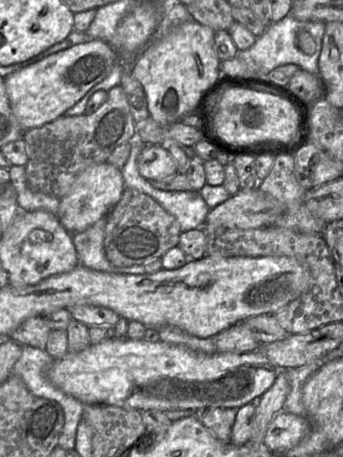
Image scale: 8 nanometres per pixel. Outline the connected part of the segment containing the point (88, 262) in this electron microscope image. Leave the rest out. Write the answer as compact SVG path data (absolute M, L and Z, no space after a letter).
M102 217L85 231L72 235L78 255L78 264L101 272L119 274L147 274L144 265L115 267L104 252L106 217Z

